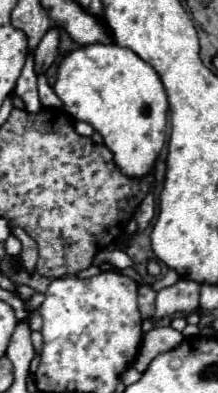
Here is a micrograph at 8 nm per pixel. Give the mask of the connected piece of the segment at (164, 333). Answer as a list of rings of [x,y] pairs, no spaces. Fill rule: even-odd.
[[[151,328],[141,342],[139,354],[133,362],[133,368],[137,368],[139,372],[143,372],[147,368],[147,364],[151,362],[151,358],[155,358],[157,354],[165,352],[165,350],[173,350],[175,346],[179,346],[179,342],[183,340],[183,334],[173,330],[173,328]]]

